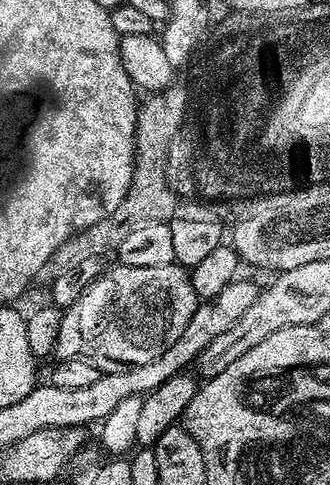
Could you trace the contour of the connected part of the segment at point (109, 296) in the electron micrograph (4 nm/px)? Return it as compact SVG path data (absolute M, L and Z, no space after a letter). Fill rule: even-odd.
M175 262L160 267L114 267L98 276L92 286L85 287L79 299L61 314L54 352L57 360L83 357L101 364L108 363L104 365L146 365L146 361L154 361L158 353L166 353L166 349L178 341L182 329L186 329L198 306L198 296L192 288L191 274L185 268Z

